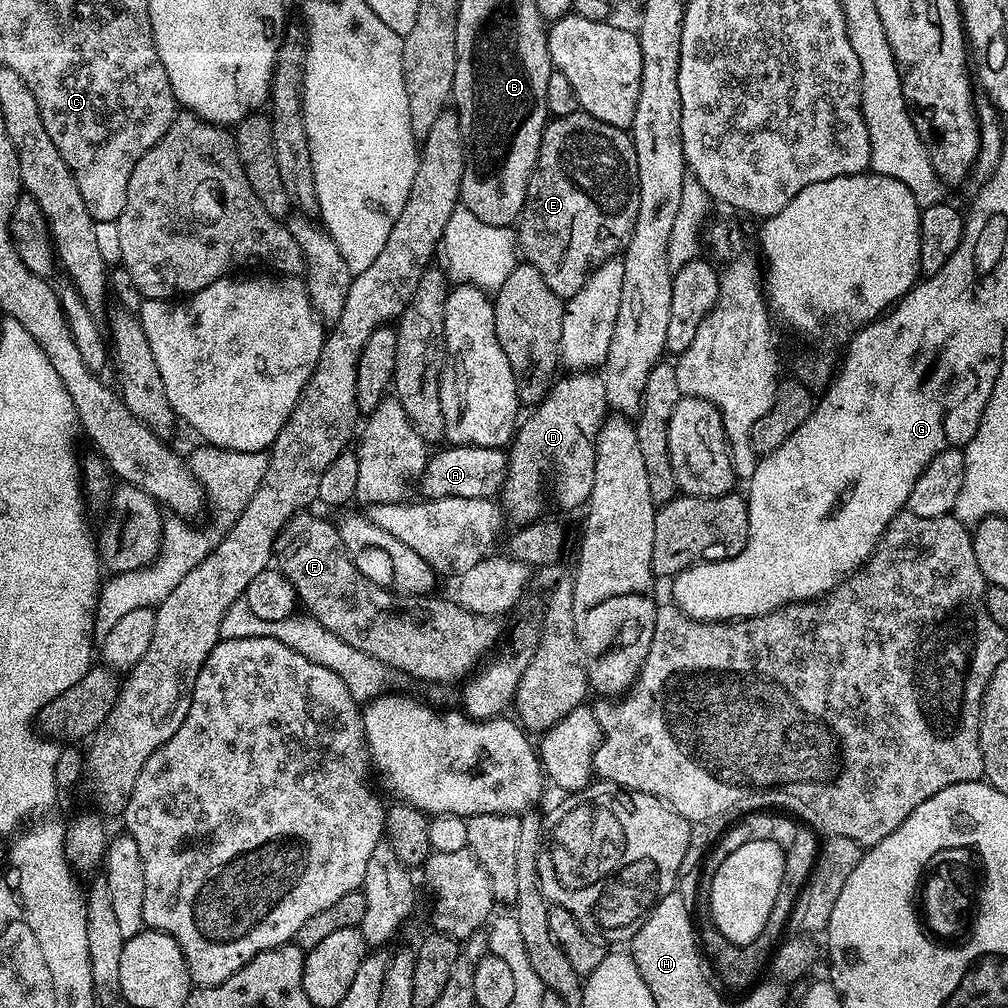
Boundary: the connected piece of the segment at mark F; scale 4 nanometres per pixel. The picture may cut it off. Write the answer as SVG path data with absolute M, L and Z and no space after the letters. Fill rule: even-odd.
M312 514L295 516L278 534L273 544L275 567L294 586L297 601L302 605L303 611L322 622L322 626L330 630L330 634L338 634L342 642L354 646L354 650L362 650L362 654L378 658L378 662L397 673L405 672L416 680L428 680L429 685L434 685L463 681L497 647L495 644L499 640L501 643L501 621L495 616L478 616L460 607L459 603L447 604L446 601L439 600L436 594L402 596L395 590L387 587L384 589L384 586L370 582L370 578L366 578L358 570L358 566L354 566L354 562L344 551L337 525L320 516L308 515Z

